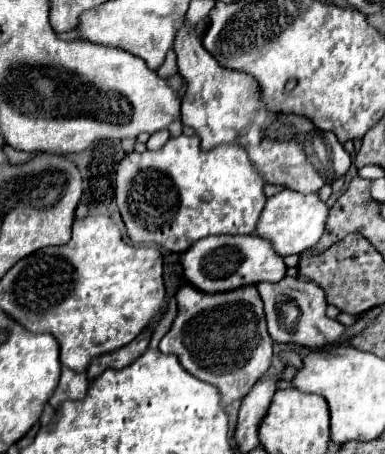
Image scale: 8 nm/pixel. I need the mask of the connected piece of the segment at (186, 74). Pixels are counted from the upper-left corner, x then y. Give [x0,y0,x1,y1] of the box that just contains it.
[174,17,350,193]

